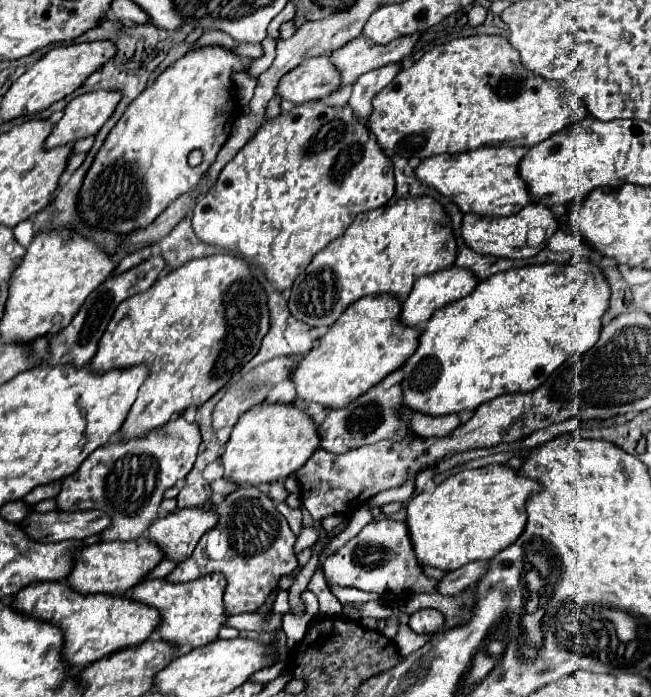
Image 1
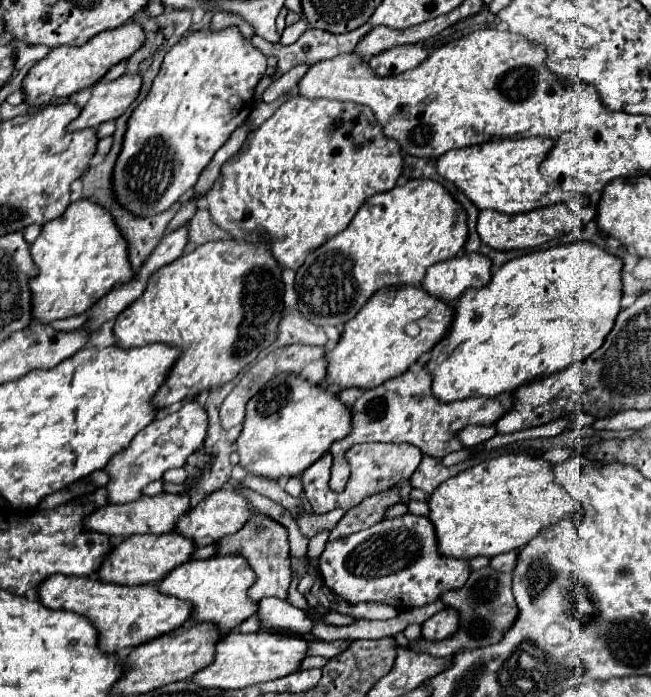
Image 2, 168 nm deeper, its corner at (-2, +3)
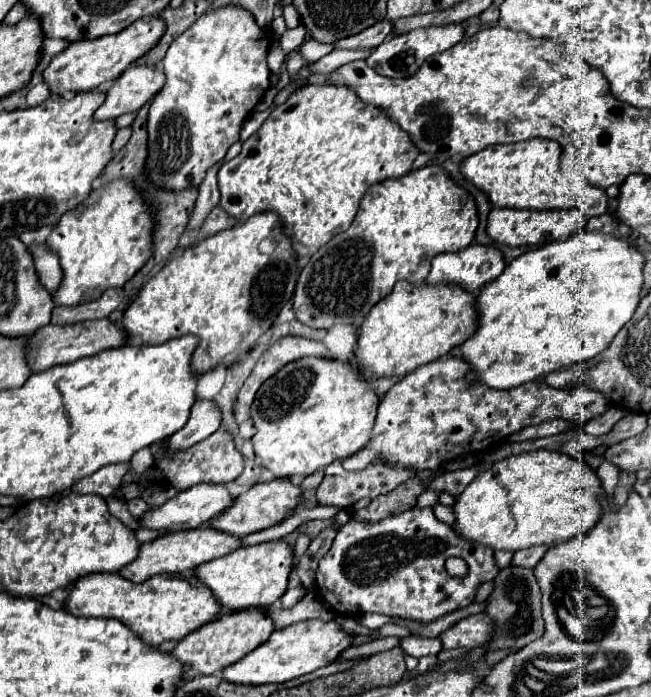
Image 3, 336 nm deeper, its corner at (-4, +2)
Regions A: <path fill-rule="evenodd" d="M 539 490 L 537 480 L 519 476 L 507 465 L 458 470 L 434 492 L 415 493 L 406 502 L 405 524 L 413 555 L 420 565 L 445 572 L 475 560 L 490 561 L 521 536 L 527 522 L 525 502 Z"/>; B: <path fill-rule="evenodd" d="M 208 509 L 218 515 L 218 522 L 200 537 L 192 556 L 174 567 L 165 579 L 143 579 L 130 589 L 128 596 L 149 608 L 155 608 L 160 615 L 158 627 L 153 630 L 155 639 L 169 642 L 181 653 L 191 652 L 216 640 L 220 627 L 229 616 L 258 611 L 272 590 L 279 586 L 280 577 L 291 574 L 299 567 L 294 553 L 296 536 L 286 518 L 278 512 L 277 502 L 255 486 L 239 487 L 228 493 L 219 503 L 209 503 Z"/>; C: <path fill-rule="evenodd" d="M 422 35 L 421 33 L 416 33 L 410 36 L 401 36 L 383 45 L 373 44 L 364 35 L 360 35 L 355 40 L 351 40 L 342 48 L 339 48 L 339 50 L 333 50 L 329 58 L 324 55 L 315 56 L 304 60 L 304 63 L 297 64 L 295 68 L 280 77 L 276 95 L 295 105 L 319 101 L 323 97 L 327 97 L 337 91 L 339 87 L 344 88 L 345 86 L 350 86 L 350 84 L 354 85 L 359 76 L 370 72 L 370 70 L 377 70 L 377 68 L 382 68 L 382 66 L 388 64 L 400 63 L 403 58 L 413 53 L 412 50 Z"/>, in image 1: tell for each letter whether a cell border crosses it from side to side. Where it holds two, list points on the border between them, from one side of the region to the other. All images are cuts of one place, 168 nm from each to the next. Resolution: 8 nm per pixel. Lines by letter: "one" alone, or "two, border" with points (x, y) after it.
A: one
B: two, border (165, 580), (188, 581), (205, 573), (219, 572), (226, 582), (222, 603), (227, 616)
C: two, border (329, 58), (339, 73), (340, 86)

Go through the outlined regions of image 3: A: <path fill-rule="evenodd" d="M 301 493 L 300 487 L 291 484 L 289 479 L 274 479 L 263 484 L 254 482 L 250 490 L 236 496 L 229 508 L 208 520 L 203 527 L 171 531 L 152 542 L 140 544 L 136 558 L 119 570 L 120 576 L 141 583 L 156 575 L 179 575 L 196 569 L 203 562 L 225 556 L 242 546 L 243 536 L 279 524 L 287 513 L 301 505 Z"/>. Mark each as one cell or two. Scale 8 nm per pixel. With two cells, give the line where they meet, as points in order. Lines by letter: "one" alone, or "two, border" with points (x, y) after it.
A: two, border (204, 526), (223, 531), (241, 538)

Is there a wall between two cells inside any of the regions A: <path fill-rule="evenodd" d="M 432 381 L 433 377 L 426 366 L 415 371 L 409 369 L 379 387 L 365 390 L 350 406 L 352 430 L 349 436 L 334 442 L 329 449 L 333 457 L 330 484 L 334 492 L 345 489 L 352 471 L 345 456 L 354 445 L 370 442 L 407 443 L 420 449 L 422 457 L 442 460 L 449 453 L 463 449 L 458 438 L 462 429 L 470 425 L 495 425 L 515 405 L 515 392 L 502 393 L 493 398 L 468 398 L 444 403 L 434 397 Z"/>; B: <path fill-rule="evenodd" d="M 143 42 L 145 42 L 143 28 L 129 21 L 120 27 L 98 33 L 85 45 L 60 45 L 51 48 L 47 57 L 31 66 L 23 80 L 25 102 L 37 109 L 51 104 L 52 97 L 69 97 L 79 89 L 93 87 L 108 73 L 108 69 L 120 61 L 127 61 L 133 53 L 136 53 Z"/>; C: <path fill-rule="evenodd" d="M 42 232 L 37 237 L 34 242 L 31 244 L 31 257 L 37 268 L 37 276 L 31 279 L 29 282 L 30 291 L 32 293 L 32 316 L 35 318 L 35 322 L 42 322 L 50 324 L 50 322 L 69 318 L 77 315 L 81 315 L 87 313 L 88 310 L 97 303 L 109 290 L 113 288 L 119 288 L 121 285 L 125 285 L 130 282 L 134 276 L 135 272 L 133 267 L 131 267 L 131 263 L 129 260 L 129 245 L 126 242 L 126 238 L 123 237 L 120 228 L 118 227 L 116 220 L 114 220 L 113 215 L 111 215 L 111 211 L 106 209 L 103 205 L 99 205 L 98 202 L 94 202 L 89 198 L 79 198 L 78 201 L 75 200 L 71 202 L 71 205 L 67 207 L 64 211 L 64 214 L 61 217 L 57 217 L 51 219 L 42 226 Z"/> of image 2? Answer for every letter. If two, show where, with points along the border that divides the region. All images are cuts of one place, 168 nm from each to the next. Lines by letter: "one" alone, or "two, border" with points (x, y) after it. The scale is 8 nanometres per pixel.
A: one
B: one
C: one

